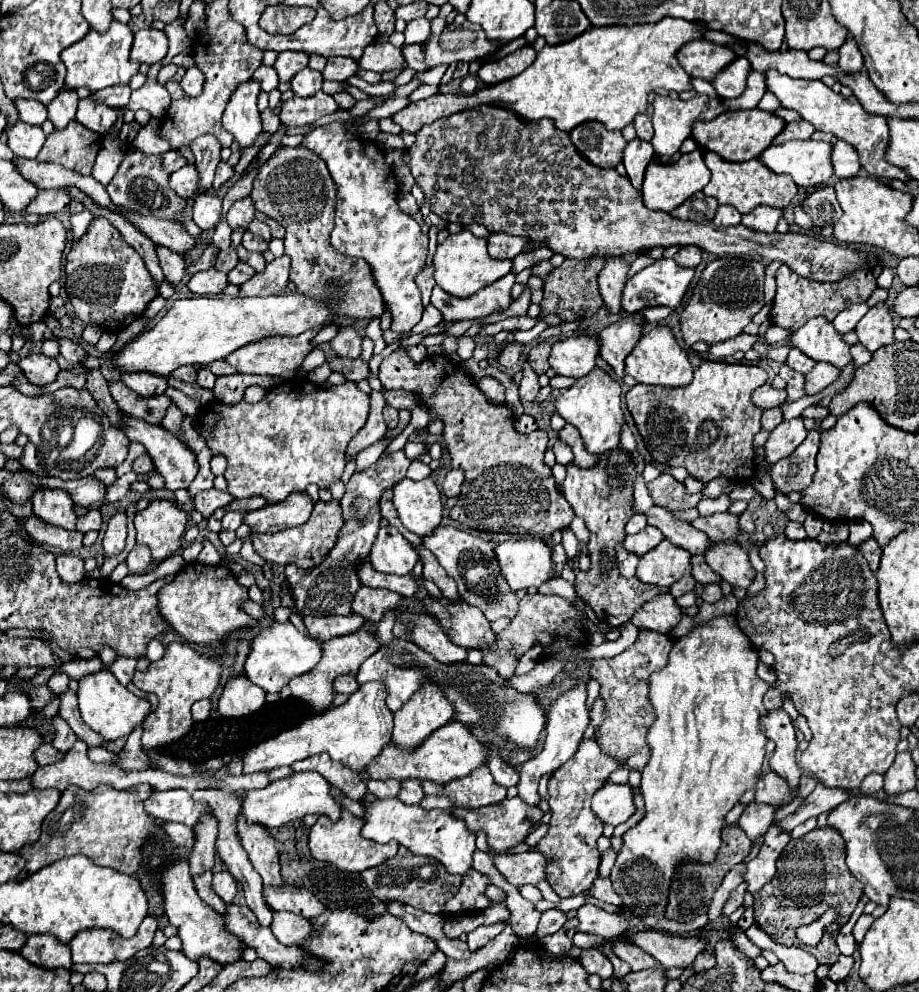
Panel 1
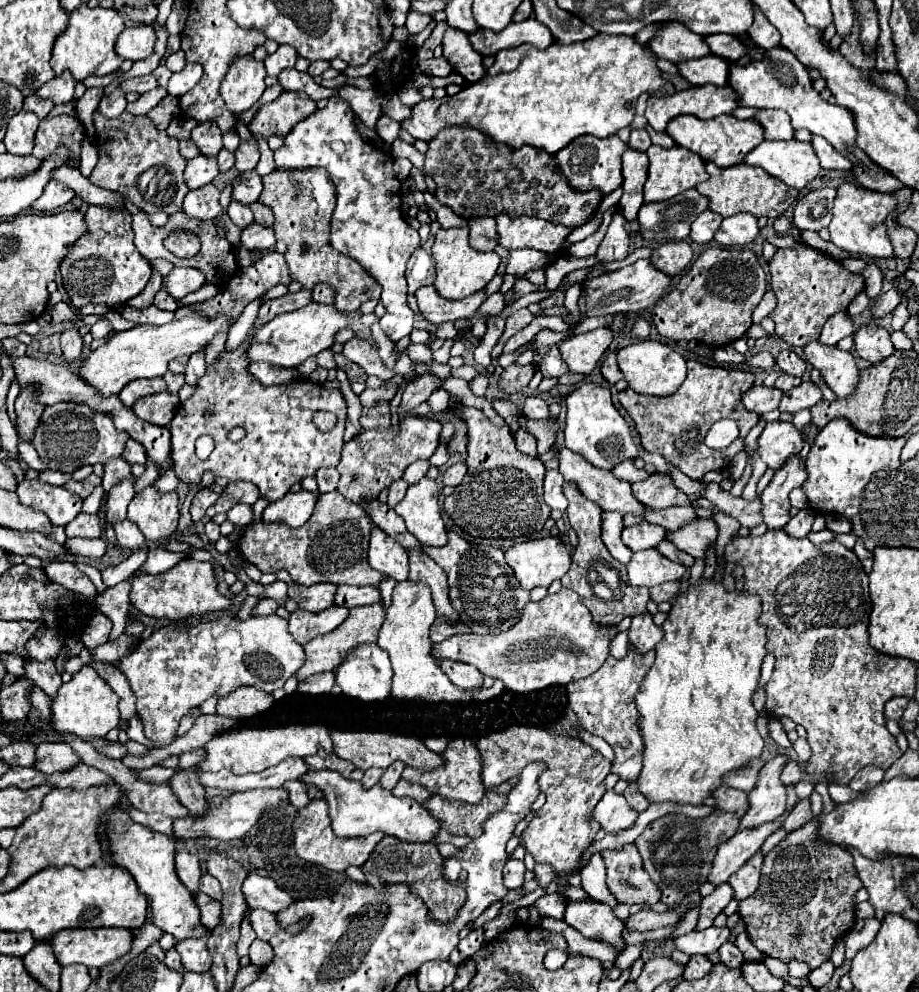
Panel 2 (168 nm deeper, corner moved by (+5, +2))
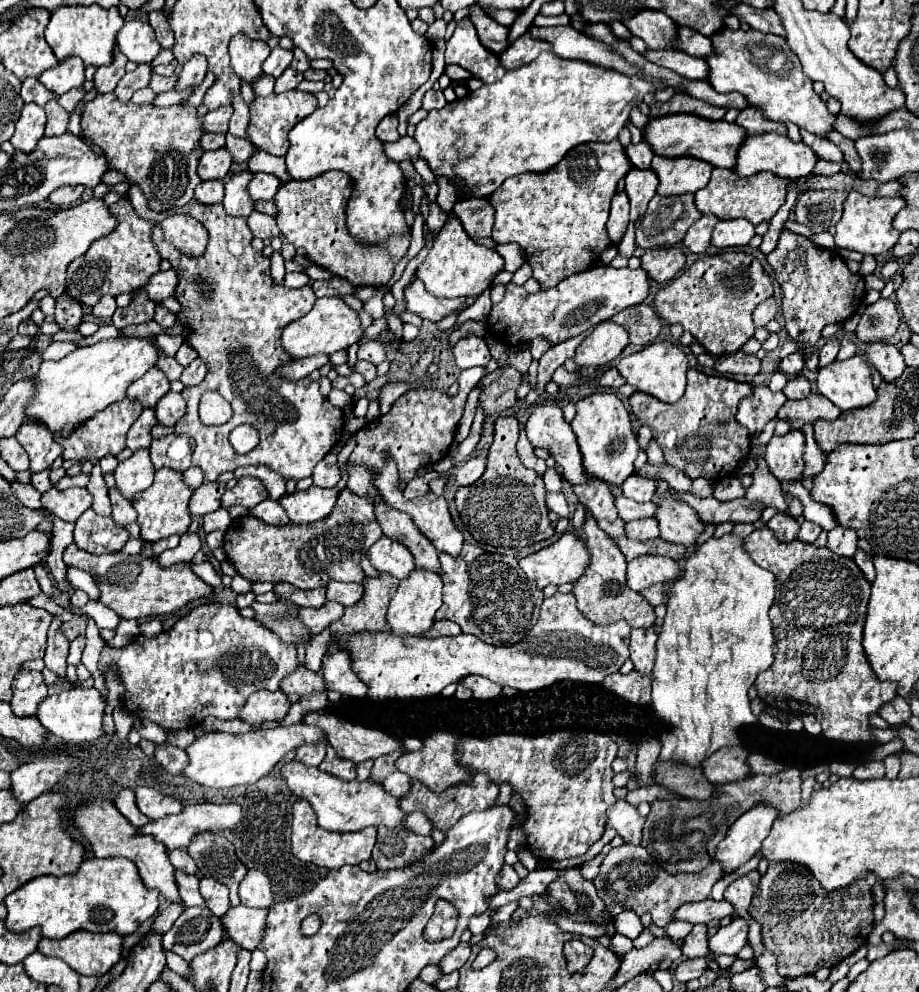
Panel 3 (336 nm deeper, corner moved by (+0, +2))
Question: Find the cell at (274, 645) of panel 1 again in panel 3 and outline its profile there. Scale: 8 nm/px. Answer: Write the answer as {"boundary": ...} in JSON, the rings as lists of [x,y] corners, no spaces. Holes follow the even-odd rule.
{"boundary":[[[205,603],[191,609],[191,613],[181,617],[169,631],[163,631],[153,639],[139,635],[125,649],[105,647],[99,659],[99,671],[105,673],[107,665],[115,665],[123,679],[127,689],[123,705],[131,713],[135,713],[139,719],[149,719],[161,725],[165,731],[177,731],[201,723],[201,713],[217,719],[239,717],[239,709],[253,691],[279,691],[281,679],[291,675],[291,671],[295,671],[301,663],[293,643],[279,641],[279,635],[267,631],[267,627],[255,623],[255,619],[245,619],[237,607],[219,605],[213,609],[213,603]]]}

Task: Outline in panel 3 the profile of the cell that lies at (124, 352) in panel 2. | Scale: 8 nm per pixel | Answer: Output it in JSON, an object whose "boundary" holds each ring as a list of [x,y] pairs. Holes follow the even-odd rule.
{"boundary":[[[117,337],[117,339],[109,339],[109,341],[99,341],[95,345],[75,349],[61,361],[43,361],[41,369],[37,373],[37,393],[27,407],[27,419],[37,419],[37,421],[45,423],[51,429],[51,433],[63,431],[63,435],[67,435],[79,423],[91,419],[95,415],[95,411],[103,411],[107,405],[125,399],[127,387],[135,379],[143,377],[151,367],[157,367],[157,361],[159,361],[157,345],[149,337],[143,337],[143,339],[139,339],[139,337],[119,339]]]}

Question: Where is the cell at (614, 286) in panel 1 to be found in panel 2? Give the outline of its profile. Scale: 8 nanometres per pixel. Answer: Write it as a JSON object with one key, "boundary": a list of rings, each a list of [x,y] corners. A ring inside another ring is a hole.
{"boundary":[[[614,213],[612,223],[608,225],[604,241],[602,241],[600,249],[598,249],[598,257],[604,263],[624,259],[628,255],[628,243],[630,243],[630,235],[624,229],[624,217],[620,213]]]}

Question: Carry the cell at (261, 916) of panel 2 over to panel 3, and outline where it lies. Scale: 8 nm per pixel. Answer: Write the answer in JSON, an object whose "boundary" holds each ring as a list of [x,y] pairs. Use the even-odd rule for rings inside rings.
{"boundary":[[[245,905],[231,907],[221,917],[221,923],[237,945],[253,951],[257,949],[259,939],[263,939],[263,931],[267,931],[267,909],[253,909]]]}

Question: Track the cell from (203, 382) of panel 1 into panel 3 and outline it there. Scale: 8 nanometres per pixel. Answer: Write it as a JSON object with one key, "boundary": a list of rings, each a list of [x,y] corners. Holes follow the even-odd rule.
{"boundary":[[[197,357],[189,367],[185,367],[185,371],[183,371],[183,375],[181,375],[181,383],[183,383],[185,387],[193,387],[193,385],[197,385],[197,383],[203,381],[205,373],[207,373],[205,363],[203,363],[203,359]]]}

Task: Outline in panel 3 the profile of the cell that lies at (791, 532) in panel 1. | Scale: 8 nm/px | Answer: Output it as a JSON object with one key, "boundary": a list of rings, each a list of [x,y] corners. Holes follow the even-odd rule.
{"boundary":[[[803,521],[803,523],[801,523],[801,531],[799,531],[799,539],[805,541],[805,543],[813,543],[819,533],[821,533],[821,527],[819,527],[817,523]]]}

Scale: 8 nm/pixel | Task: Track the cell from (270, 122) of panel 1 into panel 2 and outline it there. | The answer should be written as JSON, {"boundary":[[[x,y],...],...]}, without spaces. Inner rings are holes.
{"boundary":[[[259,137],[257,143],[260,151],[260,160],[255,170],[261,177],[263,177],[276,168],[274,152],[268,147],[267,139],[264,139],[264,137]]]}

